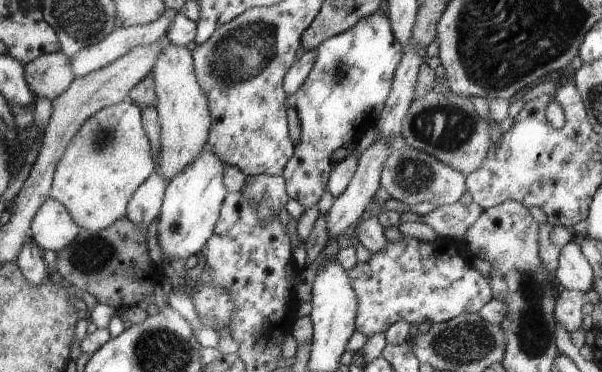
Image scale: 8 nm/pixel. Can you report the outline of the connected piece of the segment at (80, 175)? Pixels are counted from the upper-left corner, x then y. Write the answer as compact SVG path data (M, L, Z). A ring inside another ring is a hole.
M125 100L105 107L84 122L79 133L68 144L59 165L56 166L50 198L62 203L71 212L72 218L79 224L81 230L100 232L108 229L114 222L120 221L120 218L126 217L127 207L136 190L155 173L155 168L151 140L148 138L146 128L143 127L143 111L135 103Z

